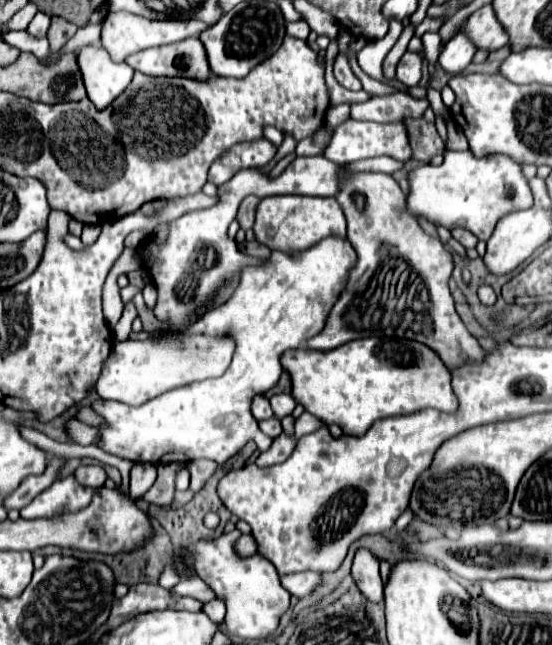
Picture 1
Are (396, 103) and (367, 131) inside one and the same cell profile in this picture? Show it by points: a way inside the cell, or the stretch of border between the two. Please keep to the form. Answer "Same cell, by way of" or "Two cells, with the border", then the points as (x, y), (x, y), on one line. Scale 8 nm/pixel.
Two cells, with the border (350, 117), (352, 117), (353, 120), (378, 122), (379, 124), (390, 124), (393, 122), (404, 123)

